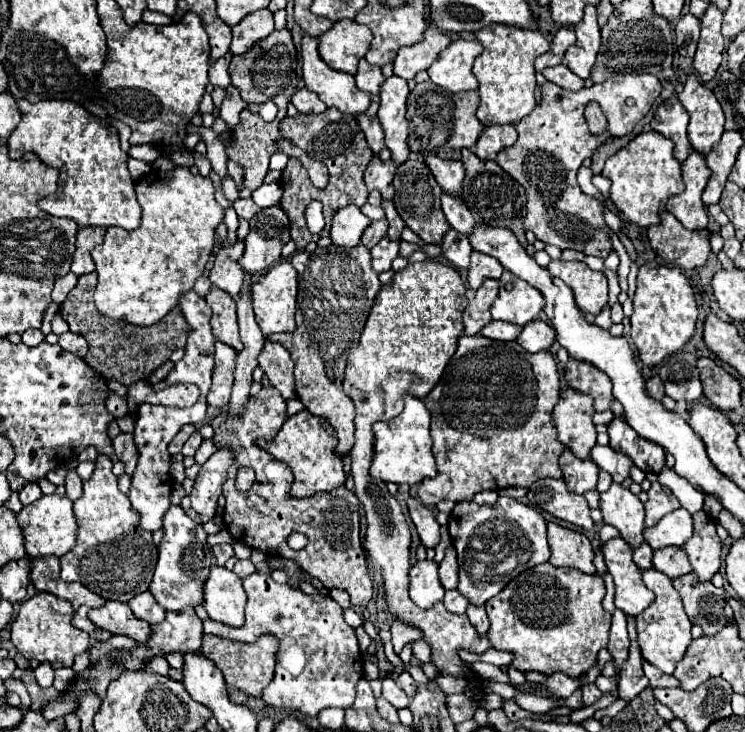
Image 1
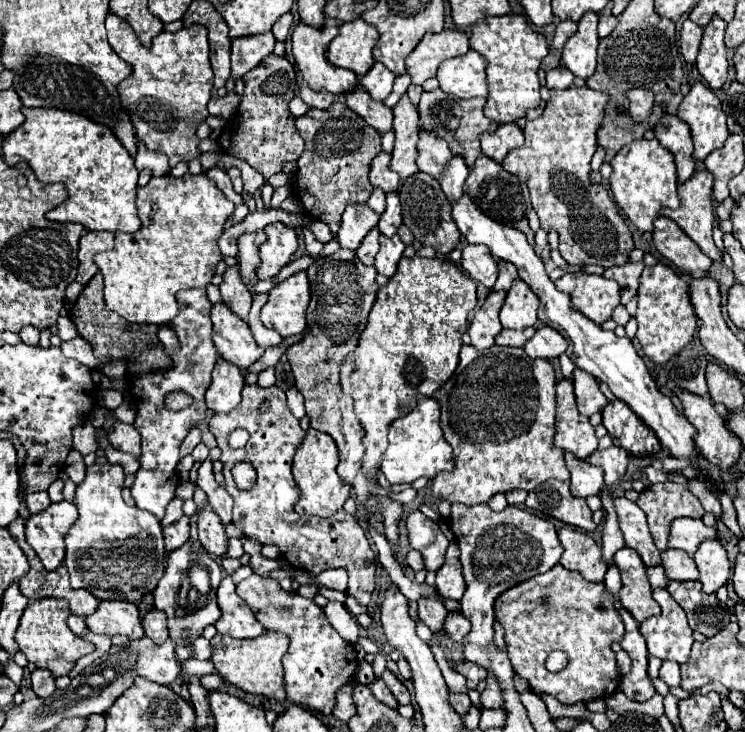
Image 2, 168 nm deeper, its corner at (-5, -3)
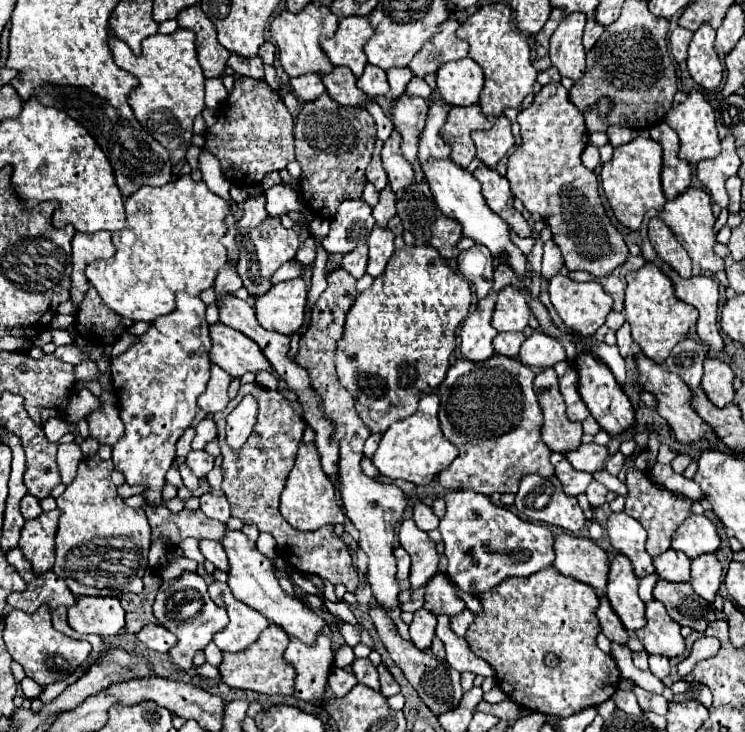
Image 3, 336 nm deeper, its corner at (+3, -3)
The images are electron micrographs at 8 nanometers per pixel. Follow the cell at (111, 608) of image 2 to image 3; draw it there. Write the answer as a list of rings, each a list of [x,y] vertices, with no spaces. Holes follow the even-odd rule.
[[[78,598],[78,604],[68,608],[68,624],[80,634],[116,636],[124,630],[124,608],[118,598]]]

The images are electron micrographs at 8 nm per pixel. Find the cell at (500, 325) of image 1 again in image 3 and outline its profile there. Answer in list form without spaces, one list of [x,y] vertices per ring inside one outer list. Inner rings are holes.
[[[500,332],[492,344],[494,344],[494,350],[498,354],[504,354],[504,356],[510,356],[510,358],[516,358],[518,356],[518,350],[520,350],[520,344],[524,342],[524,334],[522,332]]]

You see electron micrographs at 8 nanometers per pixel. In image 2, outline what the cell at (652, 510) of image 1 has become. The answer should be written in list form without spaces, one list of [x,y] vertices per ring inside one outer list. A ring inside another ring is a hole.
[[[672,482],[648,486],[636,504],[648,516],[648,526],[660,552],[668,550],[668,532],[676,518],[702,518],[704,514],[700,500],[686,486]]]

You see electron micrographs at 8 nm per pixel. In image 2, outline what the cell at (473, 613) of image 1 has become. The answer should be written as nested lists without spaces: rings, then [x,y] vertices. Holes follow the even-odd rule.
[[[494,676],[486,678],[486,690],[482,692],[480,702],[484,708],[500,708],[502,706],[502,692],[500,692]]]

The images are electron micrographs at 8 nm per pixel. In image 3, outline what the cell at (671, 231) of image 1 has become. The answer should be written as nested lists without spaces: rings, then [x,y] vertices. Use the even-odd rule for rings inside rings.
[[[660,218],[650,220],[648,238],[662,262],[670,264],[682,278],[692,276],[692,260],[690,260],[688,252],[678,244],[672,230]]]

